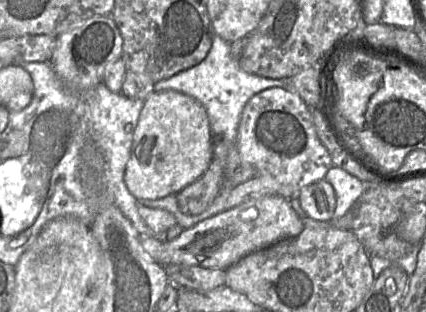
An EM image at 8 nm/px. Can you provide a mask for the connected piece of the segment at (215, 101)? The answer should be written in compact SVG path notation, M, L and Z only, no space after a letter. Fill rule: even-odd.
M214 34L212 38L212 46L205 59L198 65L182 71L168 79L158 81L154 84L155 91L174 90L188 96L193 97L200 102L205 108L209 120L209 126L213 138L213 156L224 160L224 179L225 179L225 163L231 147L236 144L238 137L238 126L242 111L246 103L256 94L270 89L278 88L281 84L285 84L290 79L267 79L257 75L249 74L240 68L239 61L234 60L230 55L230 43L224 41L218 35Z

